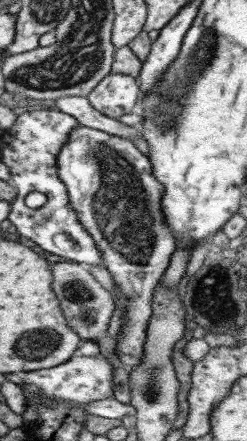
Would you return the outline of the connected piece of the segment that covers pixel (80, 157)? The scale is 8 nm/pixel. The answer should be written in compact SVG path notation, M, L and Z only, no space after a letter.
M78 125L69 132L65 143L58 149L55 167L58 180L65 188L70 208L77 213L82 229L94 240L94 247L100 251L102 263L114 283L120 287L120 293L128 297L128 302L125 303L125 326L121 335L115 337L115 348L118 359L130 373L129 370L136 367L143 356L145 328L151 315L152 292L161 280L175 250L174 239L160 210L162 185L154 180L149 160L134 147L132 141L84 125Z

